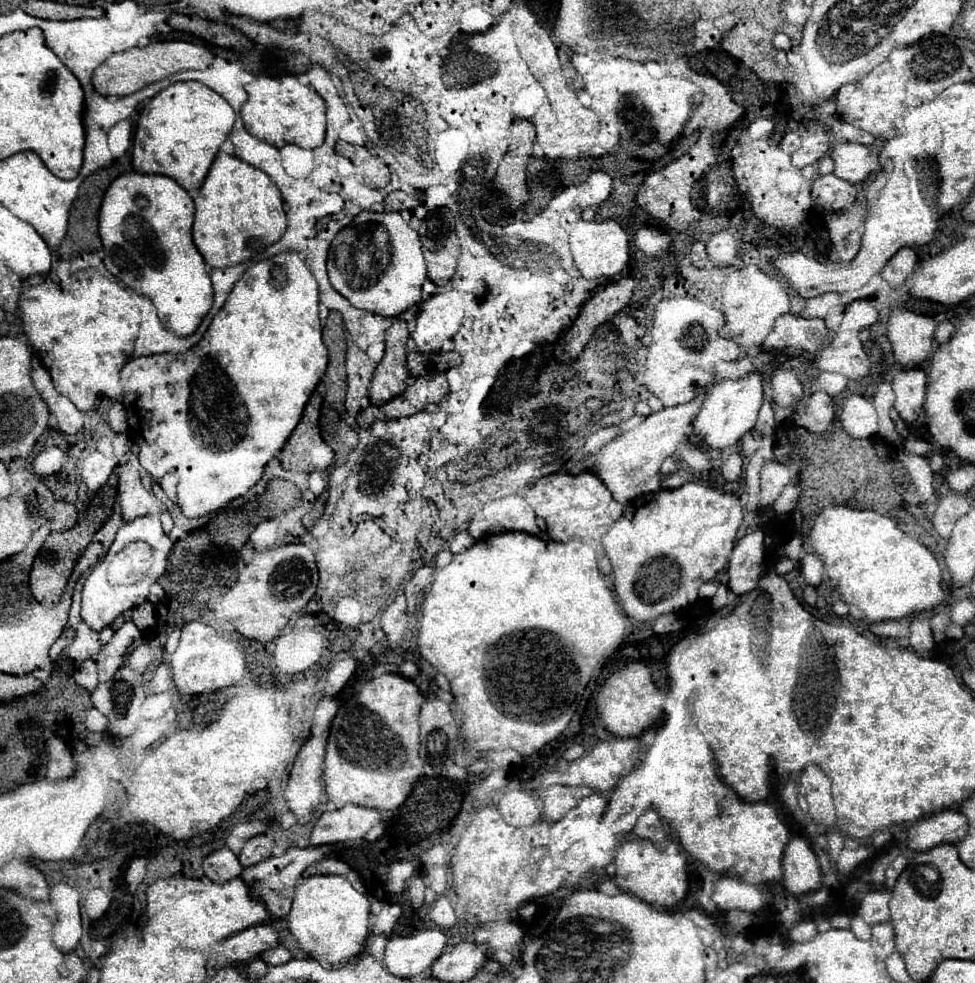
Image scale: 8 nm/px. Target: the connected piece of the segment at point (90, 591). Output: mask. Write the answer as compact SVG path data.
M145 515L127 521L119 529L105 559L99 561L93 567L93 571L87 575L87 581L83 585L83 603L81 603L83 621L91 629L99 631L111 625L127 609L143 605L147 601L151 583L159 575L163 575L167 567L169 551L171 551L171 539L163 533L159 517Z

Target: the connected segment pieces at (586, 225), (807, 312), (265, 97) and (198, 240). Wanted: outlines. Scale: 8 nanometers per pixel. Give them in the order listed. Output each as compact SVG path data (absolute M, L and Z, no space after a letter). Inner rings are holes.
M577 221L571 235L569 235L569 251L573 255L575 267L583 279L597 279L597 277L617 277L621 275L623 267L629 259L629 241L625 229L613 221Z
M825 293L825 295L809 299L801 315L809 317L809 319L813 319L813 317L815 319L825 319L825 315L831 311L831 307L837 307L837 305L841 305L841 295Z
M255 75L247 85L245 91L249 99L241 107L241 119L245 129L277 147L283 143L295 143L301 147L319 147L325 139L325 101L317 95L317 91L301 83L295 75L283 77L267 77Z
M225 151L215 155L193 201L193 241L211 267L235 265L253 257L257 251L275 243L287 225L283 201L271 177Z

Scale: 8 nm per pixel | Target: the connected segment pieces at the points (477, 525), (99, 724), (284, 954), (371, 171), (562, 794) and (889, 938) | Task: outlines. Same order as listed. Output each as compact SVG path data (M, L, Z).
M507 495L507 497L487 503L475 515L475 519L469 525L469 535L477 539L493 527L507 529L507 531L523 531L525 529L525 533L527 533L527 529L537 529L535 513L531 507L527 507L525 497Z
M95 707L87 709L85 727L87 727L89 731L103 731L103 729L105 729L105 723L107 723L107 719L105 719L103 713L99 713Z
M279 945L279 947L275 947L275 949L267 949L267 951L263 951L259 957L261 957L265 963L269 963L269 965L281 965L281 963L287 963L287 961L291 959L289 951L287 951L283 945Z
M337 141L337 147L335 151L339 155L345 155L347 159L351 159L357 169L359 169L359 177L371 185L371 187L385 187L389 183L389 169L387 165L371 155L363 145L351 145L351 143L345 143L345 141Z
M553 785L553 787L545 789L545 799L543 799L541 811L545 813L545 817L549 821L557 821L557 819L565 817L565 813L573 805L575 805L575 797L573 797L571 789L565 785Z
M889 921L873 925L873 927L871 927L871 933L873 933L873 939L875 939L875 941L883 943L885 947L891 947L895 933L893 933L893 927L891 927L891 923L889 923Z

